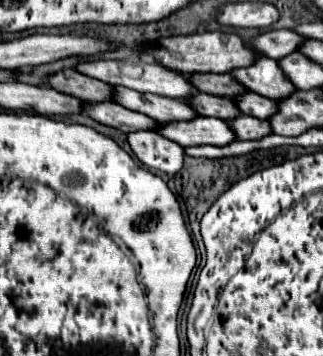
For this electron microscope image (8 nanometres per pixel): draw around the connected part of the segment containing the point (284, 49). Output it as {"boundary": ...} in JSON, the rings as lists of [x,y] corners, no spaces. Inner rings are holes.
{"boundary":[[[280,29],[280,31],[266,31],[256,37],[250,37],[246,45],[250,45],[250,41],[254,41],[258,49],[262,49],[264,57],[278,59],[278,57],[284,57],[286,53],[294,53],[298,45],[304,41],[304,37],[300,37],[296,31]]]}

